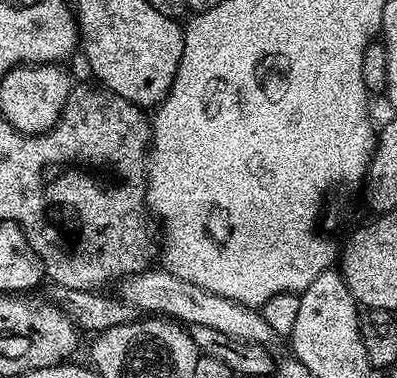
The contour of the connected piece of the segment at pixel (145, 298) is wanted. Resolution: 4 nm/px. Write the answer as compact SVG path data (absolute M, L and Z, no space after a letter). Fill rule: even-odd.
M153 272L134 273L133 276L124 278L119 285L120 300L133 306L134 310L141 312L142 309L145 312L142 314L160 315L185 327L190 325L211 327L215 331L223 331L223 335L231 335L231 339L254 341L263 346L268 346L274 340L271 327L267 327L263 315L256 308L249 308L246 305L228 301L217 294L209 293L198 285L174 276L171 272Z

